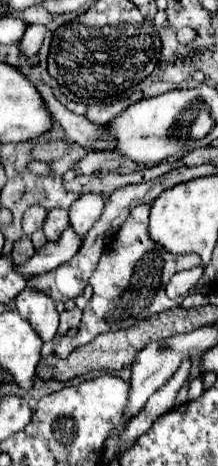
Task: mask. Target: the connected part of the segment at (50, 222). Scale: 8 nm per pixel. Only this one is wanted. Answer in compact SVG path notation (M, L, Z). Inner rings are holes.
M54 208L48 212L48 218L44 222L44 234L50 242L54 242L56 238L60 238L60 234L64 232L66 226L68 226L68 210Z

